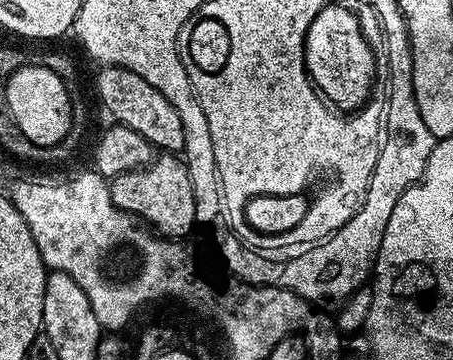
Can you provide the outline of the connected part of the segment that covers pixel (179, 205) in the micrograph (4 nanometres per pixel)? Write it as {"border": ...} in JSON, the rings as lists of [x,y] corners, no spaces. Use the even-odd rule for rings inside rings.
{"border":[[[158,154],[146,167],[136,167],[134,171],[117,175],[114,179],[108,180],[108,184],[111,201],[115,201],[119,209],[136,215],[138,220],[155,229],[156,234],[181,241],[189,230],[194,230],[197,222],[197,198],[193,192],[189,168],[176,154]]]}

